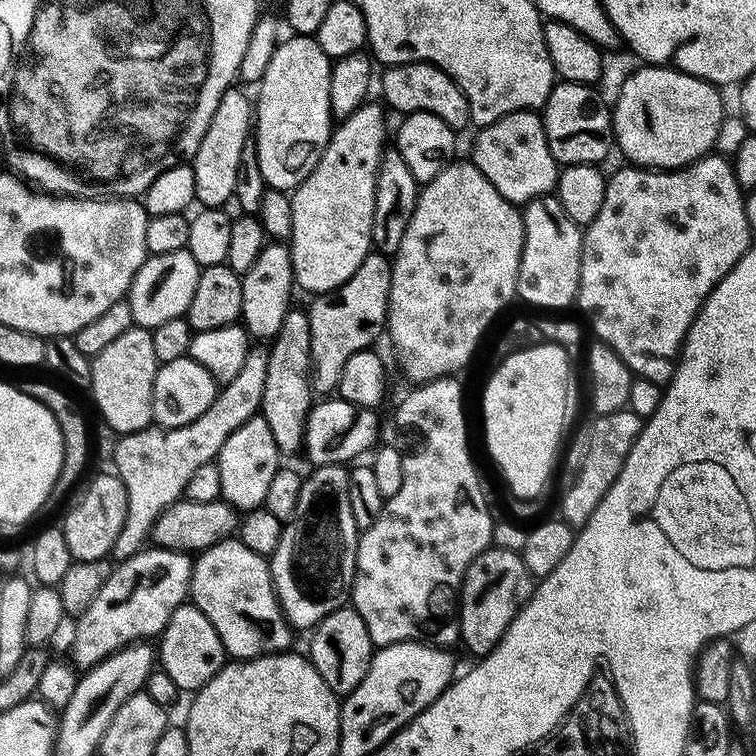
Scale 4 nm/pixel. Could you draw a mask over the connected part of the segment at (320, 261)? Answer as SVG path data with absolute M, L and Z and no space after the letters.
M369 102L363 104L349 120L343 121L333 131L332 141L326 146L310 178L306 178L306 182L301 184L291 197L293 234L290 247L294 274L297 285L301 289L305 288L306 291L312 292L313 297L324 296L350 282L350 278L358 274L358 266L362 266L362 262L366 262L366 258L374 250L372 231L374 230L375 183L378 182L379 166L390 140L387 115L389 116L389 113L383 103Z

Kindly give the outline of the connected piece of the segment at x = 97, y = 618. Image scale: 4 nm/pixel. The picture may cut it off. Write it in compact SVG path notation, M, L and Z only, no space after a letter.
M148 546L134 558L117 563L112 569L112 577L106 582L98 598L75 621L76 637L72 640L71 663L77 669L89 670L98 667L103 660L124 648L141 642L152 642L163 636L166 626L170 626L170 618L174 618L174 614L183 604L189 603L193 578L194 560L186 552Z

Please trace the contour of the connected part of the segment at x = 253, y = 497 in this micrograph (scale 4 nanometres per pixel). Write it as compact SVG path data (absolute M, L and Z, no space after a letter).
M264 417L251 419L237 433L232 434L219 452L217 464L222 477L221 499L237 511L247 514L263 507L267 491L280 467L282 467L280 447L271 433L270 424Z

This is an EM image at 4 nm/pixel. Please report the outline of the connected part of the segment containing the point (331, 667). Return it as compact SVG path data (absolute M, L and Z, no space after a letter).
M345 606L328 615L313 634L308 656L334 695L347 698L360 688L376 653L366 622L353 607Z

